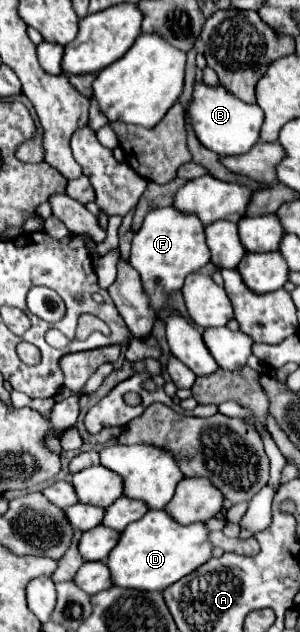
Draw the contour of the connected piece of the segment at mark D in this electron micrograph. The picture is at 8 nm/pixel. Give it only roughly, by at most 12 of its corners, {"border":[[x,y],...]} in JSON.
{"border":[[164,510],[128,524],[106,558],[114,586],[166,590],[208,558],[204,522]]}

